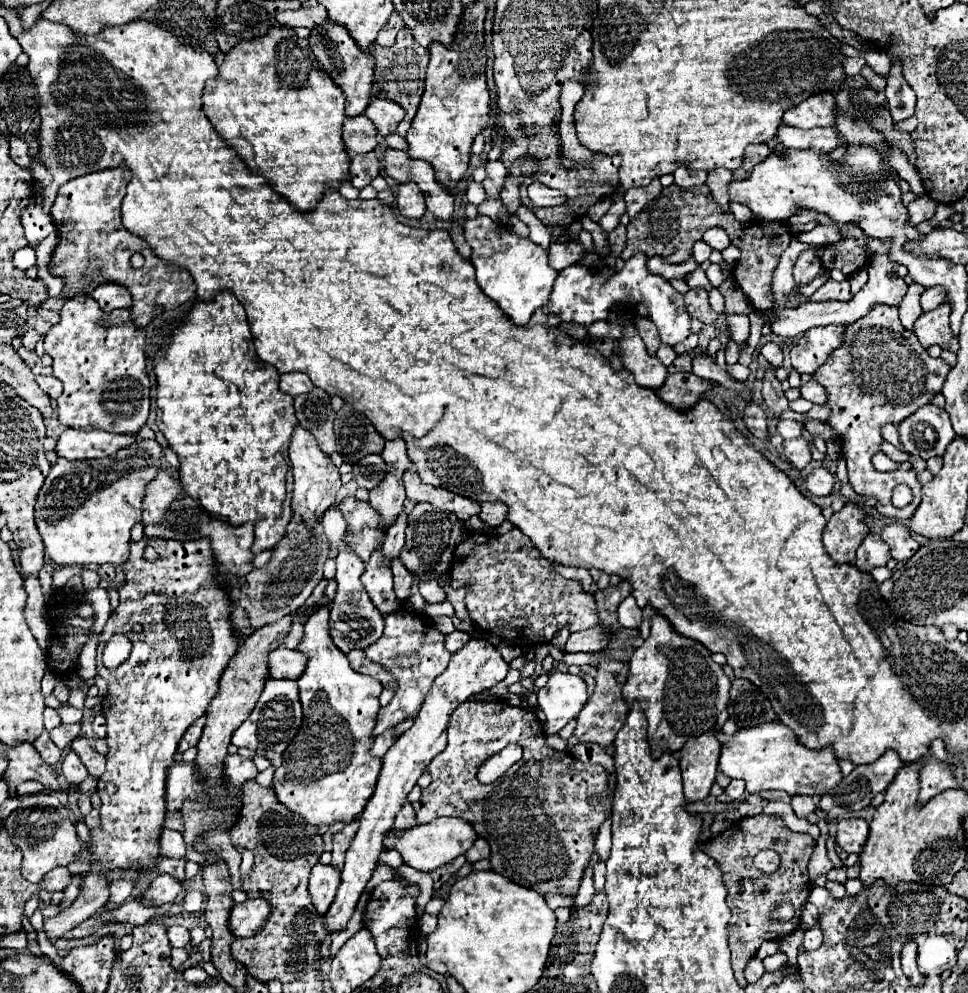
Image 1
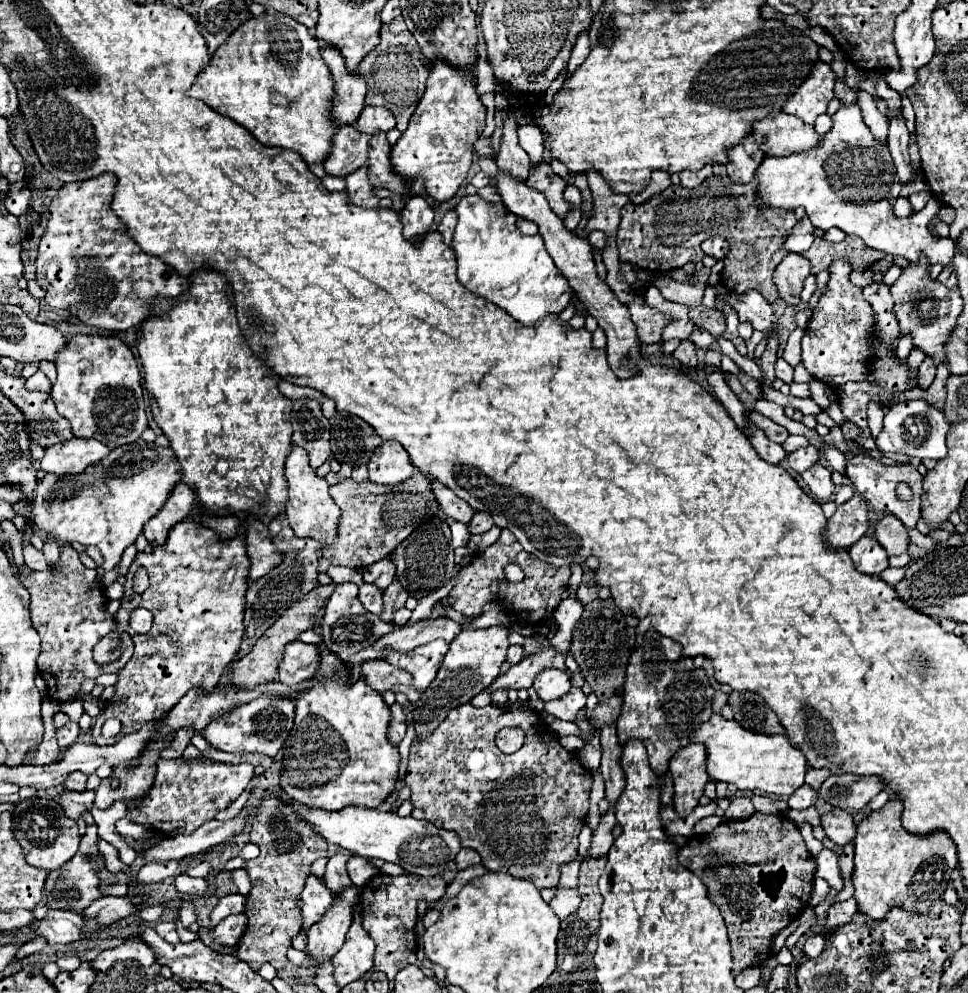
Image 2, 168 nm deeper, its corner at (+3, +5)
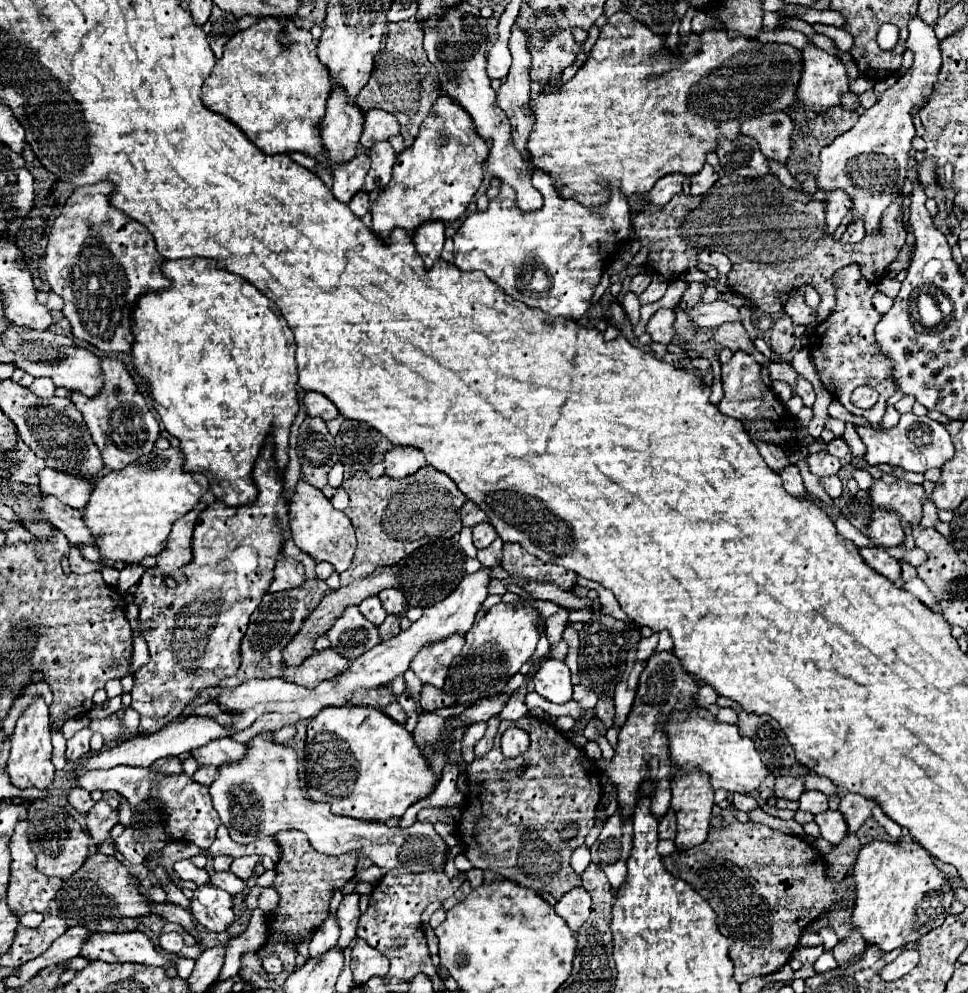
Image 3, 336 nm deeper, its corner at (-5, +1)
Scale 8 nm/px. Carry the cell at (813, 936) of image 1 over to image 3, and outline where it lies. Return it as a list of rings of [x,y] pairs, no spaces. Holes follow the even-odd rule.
[[[824,951],[824,953],[816,959],[814,969],[816,969],[818,973],[822,973],[822,971],[828,971],[828,969],[834,969],[836,965],[838,965],[838,963],[836,963],[836,959],[834,959],[832,951]]]

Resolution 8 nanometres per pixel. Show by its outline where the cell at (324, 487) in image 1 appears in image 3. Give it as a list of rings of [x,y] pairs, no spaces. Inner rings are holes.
[[[300,479],[296,487],[296,495],[290,501],[290,529],[292,539],[298,549],[312,555],[316,561],[328,561],[334,565],[338,573],[346,571],[352,563],[354,547],[356,547],[356,535],[350,519],[346,519],[344,511],[338,511],[332,507],[330,499],[324,497],[324,493],[316,487],[312,487],[306,479]]]

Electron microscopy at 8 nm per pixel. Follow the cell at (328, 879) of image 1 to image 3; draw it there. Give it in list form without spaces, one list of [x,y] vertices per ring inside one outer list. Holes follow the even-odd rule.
[[[328,911],[328,917],[322,921],[320,927],[316,927],[312,941],[310,941],[310,957],[318,957],[328,951],[328,947],[334,947],[338,943],[340,927],[334,913]]]

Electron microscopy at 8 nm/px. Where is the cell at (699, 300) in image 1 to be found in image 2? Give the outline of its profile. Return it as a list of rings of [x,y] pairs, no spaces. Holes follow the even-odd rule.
[[[704,305],[690,307],[690,321],[696,327],[706,329],[714,337],[722,337],[724,331],[726,331],[726,319],[724,319],[724,315],[720,311],[716,311],[716,309],[708,309]]]

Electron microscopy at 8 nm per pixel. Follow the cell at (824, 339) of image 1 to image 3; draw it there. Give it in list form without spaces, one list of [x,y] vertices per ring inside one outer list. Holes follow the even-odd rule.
[[[858,263],[842,267],[832,279],[834,279],[834,289],[836,289],[836,307],[828,315],[828,319],[822,321],[816,327],[816,331],[810,335],[810,355],[812,355],[812,361],[816,363],[816,369],[820,373],[824,387],[850,413],[862,415],[874,427],[880,427],[880,421],[886,413],[886,401],[890,395],[896,393],[898,385],[892,375],[892,361],[880,351],[880,345],[874,337],[874,327],[882,317],[870,303],[872,295],[876,293],[876,287],[864,279]],[[858,385],[870,385],[880,393],[878,403],[870,411],[858,409],[850,401],[850,395]]]

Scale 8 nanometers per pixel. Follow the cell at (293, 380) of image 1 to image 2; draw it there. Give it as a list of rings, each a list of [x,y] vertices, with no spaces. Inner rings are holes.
[[[280,381],[278,383],[278,389],[284,397],[288,399],[322,399],[322,393],[316,391],[316,389],[310,389],[310,387],[298,387],[298,385],[292,385],[288,381]]]

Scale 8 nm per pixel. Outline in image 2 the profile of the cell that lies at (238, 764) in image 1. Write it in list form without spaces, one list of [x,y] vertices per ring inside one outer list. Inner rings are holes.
[[[158,759],[156,777],[150,791],[126,811],[132,823],[144,825],[164,837],[174,837],[178,833],[194,833],[200,825],[214,819],[214,815],[226,809],[238,795],[246,789],[254,775],[254,767],[248,763],[224,765],[208,759]]]

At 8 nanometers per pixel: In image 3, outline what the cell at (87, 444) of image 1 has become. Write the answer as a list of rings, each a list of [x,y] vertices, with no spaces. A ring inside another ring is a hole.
[[[42,469],[40,471],[40,491],[58,497],[62,503],[74,507],[74,509],[82,509],[94,487],[98,483],[98,477],[84,477],[82,473],[68,473],[68,471],[56,471],[56,469]]]

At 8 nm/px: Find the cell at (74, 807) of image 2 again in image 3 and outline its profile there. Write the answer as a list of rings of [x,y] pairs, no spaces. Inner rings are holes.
[[[100,799],[94,803],[94,807],[86,813],[86,825],[88,825],[88,833],[92,835],[94,843],[102,843],[106,839],[110,839],[108,831],[118,823],[118,813],[114,809],[110,809],[110,805]]]

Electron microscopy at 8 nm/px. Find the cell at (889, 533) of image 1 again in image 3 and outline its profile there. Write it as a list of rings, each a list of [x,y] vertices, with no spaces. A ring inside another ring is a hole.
[[[874,509],[872,519],[868,523],[868,537],[874,545],[890,549],[890,547],[900,547],[904,543],[906,535],[904,535],[898,515],[894,515],[890,511]]]

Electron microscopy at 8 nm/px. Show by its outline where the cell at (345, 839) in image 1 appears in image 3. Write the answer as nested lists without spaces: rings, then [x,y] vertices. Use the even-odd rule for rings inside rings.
[[[346,893],[338,905],[338,925],[340,925],[340,939],[338,945],[342,949],[348,947],[350,939],[356,935],[356,927],[358,927],[358,919],[360,919],[360,911],[358,911],[358,901],[360,895],[358,893]]]

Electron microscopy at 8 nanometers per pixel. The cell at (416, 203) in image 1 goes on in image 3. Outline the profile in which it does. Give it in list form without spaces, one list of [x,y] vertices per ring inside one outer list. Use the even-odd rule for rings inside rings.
[[[426,221],[422,223],[414,235],[414,245],[418,255],[424,259],[426,267],[432,267],[432,263],[440,257],[442,245],[444,245],[444,225],[440,221]]]

